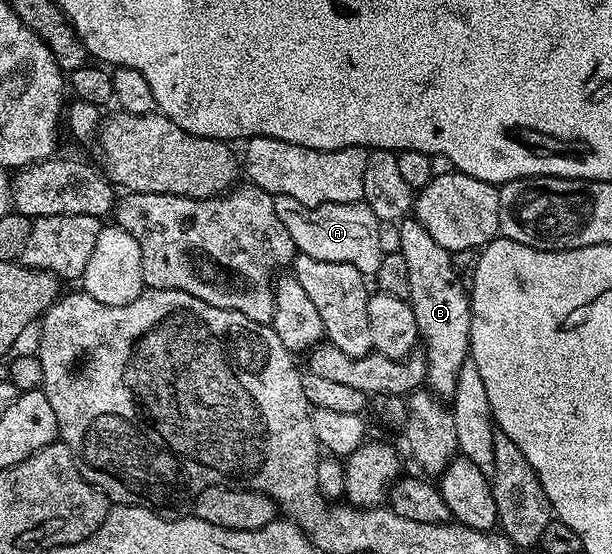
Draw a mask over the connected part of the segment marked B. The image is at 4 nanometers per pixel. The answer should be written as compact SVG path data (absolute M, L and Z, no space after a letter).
M406 219L397 226L397 229L396 249L404 255L404 263L408 263L409 303L416 315L420 345L426 359L425 388L439 399L450 399L456 391L456 379L460 379L460 367L470 355L470 294L464 281L462 285L463 278L459 271L454 268L452 253L436 243L420 222L415 219Z

